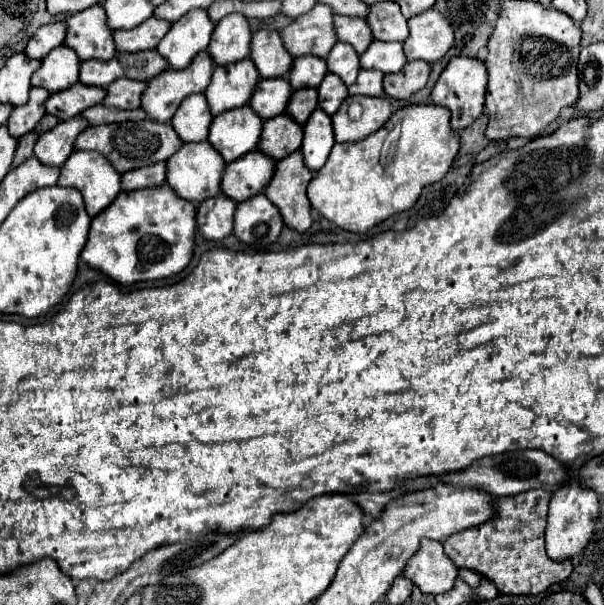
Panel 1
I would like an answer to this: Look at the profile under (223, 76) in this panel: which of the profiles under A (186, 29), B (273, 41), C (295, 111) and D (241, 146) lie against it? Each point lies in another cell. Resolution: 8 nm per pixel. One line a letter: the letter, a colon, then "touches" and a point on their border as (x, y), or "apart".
A: apart
B: touches (255, 66)
C: apart
D: touches (231, 109)

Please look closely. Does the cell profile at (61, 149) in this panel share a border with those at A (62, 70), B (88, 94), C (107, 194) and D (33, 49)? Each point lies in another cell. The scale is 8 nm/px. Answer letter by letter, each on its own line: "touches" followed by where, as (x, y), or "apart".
A: apart
B: touches (70, 118)
C: touches (67, 159)
D: apart

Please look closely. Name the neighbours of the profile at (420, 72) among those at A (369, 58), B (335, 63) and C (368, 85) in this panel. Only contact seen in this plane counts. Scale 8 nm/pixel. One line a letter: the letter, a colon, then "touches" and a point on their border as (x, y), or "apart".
A: touches (397, 72)
B: apart
C: touches (383, 85)

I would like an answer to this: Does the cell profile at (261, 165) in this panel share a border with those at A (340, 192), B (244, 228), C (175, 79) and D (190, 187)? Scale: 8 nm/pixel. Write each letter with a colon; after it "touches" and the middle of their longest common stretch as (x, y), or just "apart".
A: apart
B: touches (250, 196)
C: apart
D: touches (222, 177)

